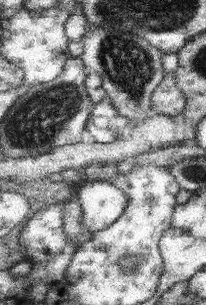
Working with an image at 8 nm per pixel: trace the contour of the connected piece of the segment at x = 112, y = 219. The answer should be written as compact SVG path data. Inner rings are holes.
M85 181L77 186L83 208L83 225L93 234L112 226L128 208L130 197L113 181Z

